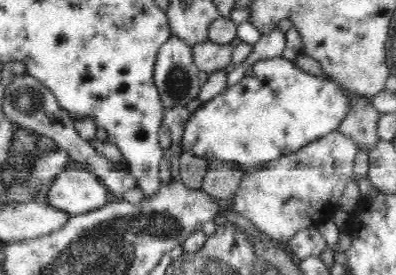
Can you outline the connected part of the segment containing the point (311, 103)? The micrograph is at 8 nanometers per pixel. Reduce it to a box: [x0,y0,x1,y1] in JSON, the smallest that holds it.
[182,57,349,174]

